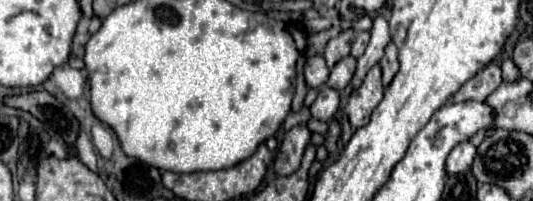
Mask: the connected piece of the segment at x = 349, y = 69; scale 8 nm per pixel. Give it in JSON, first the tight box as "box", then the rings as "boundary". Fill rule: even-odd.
{"box":[326,56,356,90],"boundary":[[[346,56],[346,58],[342,58],[342,60],[332,68],[330,78],[328,78],[326,84],[328,84],[330,88],[334,88],[334,90],[344,90],[344,88],[350,84],[350,80],[352,80],[354,70],[356,70],[356,58],[354,58],[354,56]]]}

